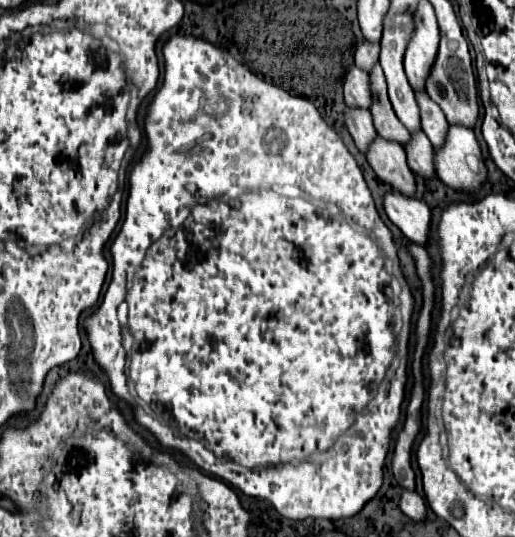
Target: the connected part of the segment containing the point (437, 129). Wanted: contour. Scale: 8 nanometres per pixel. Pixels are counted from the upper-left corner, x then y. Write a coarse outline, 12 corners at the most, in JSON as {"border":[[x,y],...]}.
{"border":[[419,95],[423,133],[435,147],[447,137],[447,119],[429,95]]}

